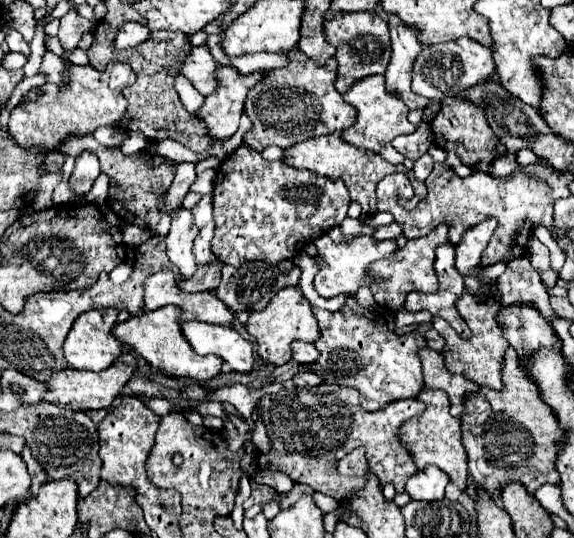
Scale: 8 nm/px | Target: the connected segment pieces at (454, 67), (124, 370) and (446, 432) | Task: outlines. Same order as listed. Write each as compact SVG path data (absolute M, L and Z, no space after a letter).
M459 37L449 43L429 45L413 61L413 91L427 99L445 99L457 97L461 91L477 85L485 77L493 77L493 55L491 49L477 43L471 37Z
M123 353L109 369L93 373L93 371L77 371L71 367L61 369L61 373L53 373L53 377L49 381L45 381L47 387L47 395L45 401L51 401L59 407L69 407L73 411L89 411L89 409L109 409L109 405L113 405L113 401L117 401L117 397L123 393L125 383L129 381L129 377L133 377L135 371L135 355L133 353Z
M423 389L417 395L419 401L423 401L427 407L419 417L413 417L409 421L405 421L405 425L399 427L399 441L401 445L405 445L405 449L411 453L417 469L425 469L425 465L437 465L439 469L443 469L449 479L459 487L465 489L467 487L467 477L469 477L469 469L467 469L467 457L465 457L465 447L461 445L461 425L459 419L455 419L449 413L449 401L445 397L445 393L441 391L433 391L433 389Z

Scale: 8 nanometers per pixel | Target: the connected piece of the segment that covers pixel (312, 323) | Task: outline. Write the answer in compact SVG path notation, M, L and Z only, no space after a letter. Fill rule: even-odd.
M285 287L281 289L281 293L277 293L273 297L273 301L267 305L267 309L251 313L249 321L245 325L247 333L251 337L257 339L257 353L259 357L277 367L277 365L285 365L291 359L291 343L293 341L307 341L307 343L315 343L319 339L319 325L313 317L311 305L309 301L303 297L299 287Z

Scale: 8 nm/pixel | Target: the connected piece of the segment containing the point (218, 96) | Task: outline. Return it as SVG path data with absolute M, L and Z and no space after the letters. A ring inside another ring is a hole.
M219 65L215 69L217 91L213 95L207 95L203 105L195 113L197 119L205 121L209 129L209 137L229 139L237 131L247 91L259 79L261 73L241 75L231 65Z

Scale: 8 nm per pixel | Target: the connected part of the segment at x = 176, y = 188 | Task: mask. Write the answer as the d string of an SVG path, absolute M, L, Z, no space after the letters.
M179 163L177 165L177 173L175 173L175 179L171 183L171 187L167 189L167 197L161 201L159 209L163 213L167 213L169 217L181 209L181 203L183 203L183 197L187 195L191 183L195 181L197 173L195 173L195 165L193 163Z

